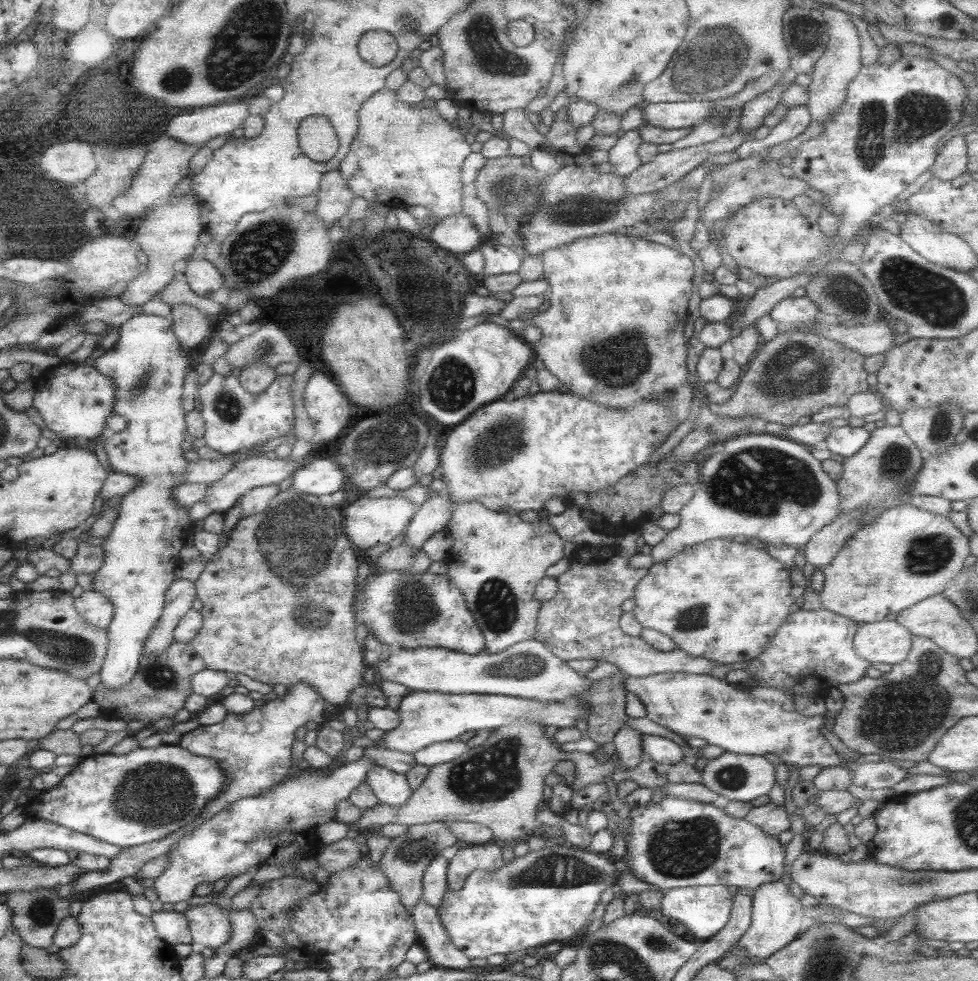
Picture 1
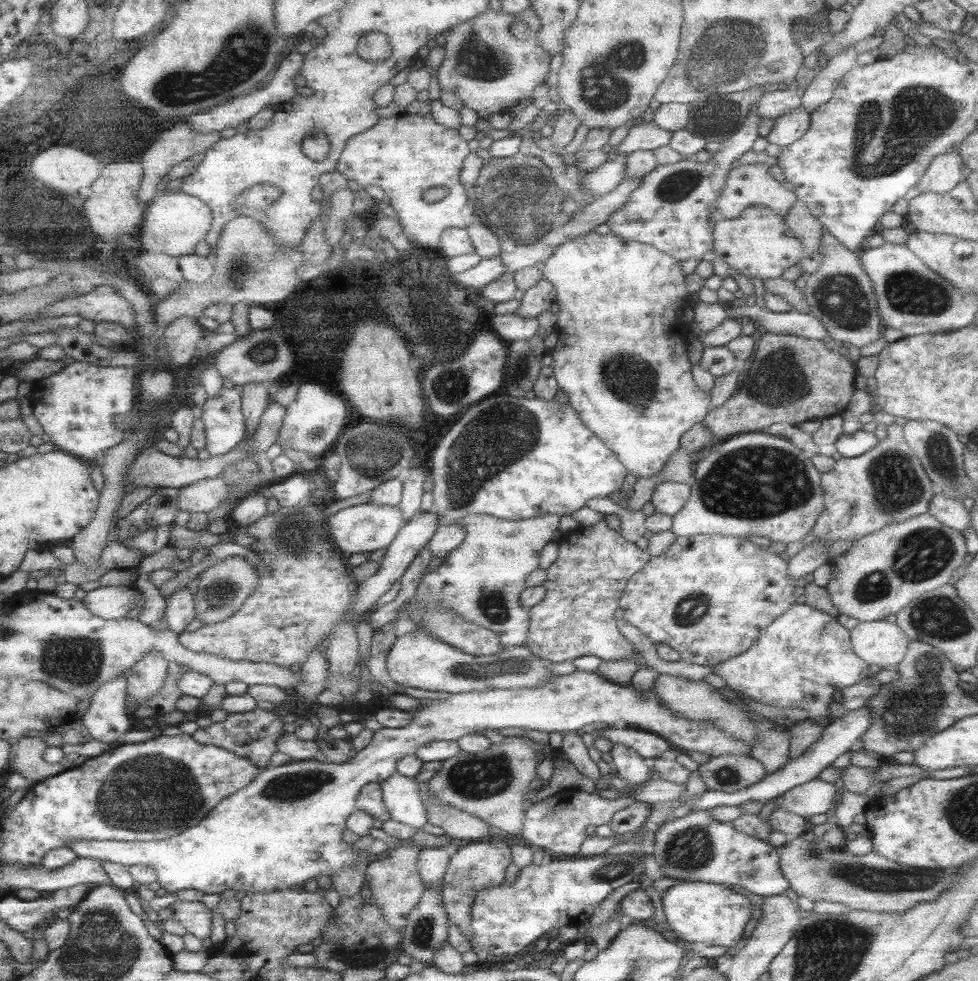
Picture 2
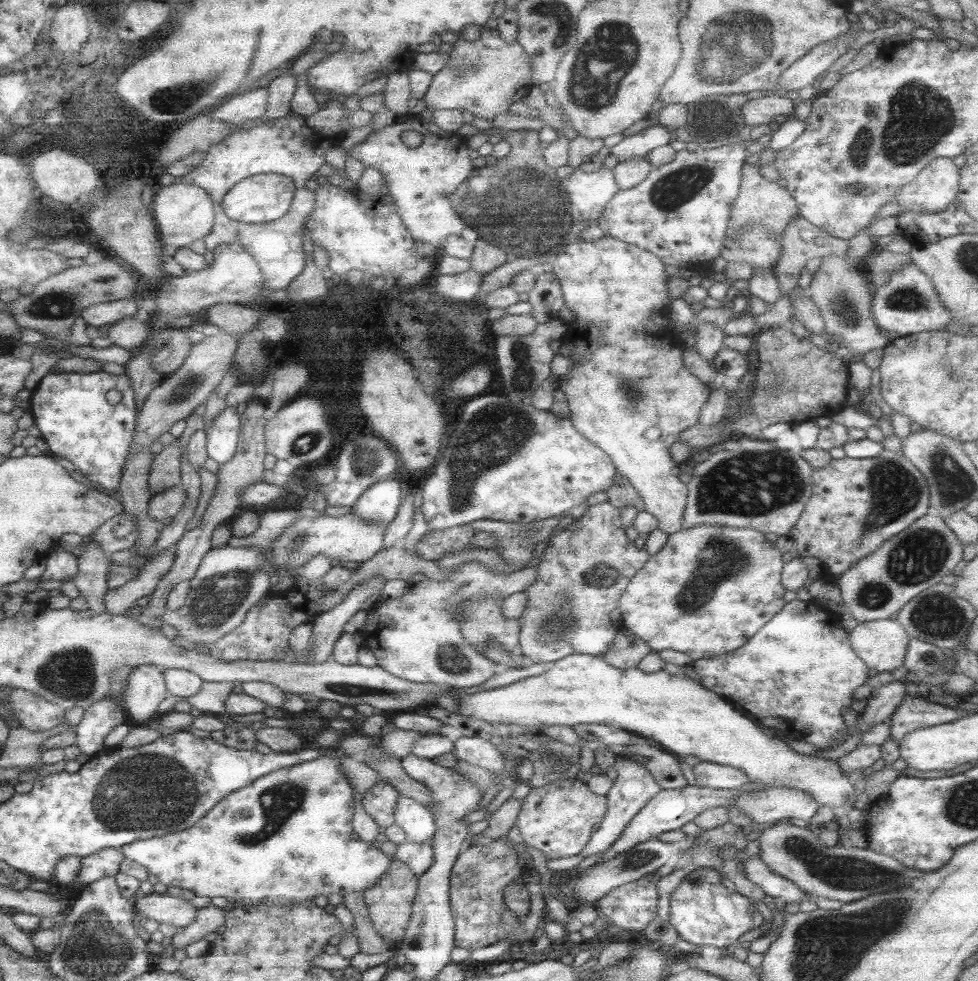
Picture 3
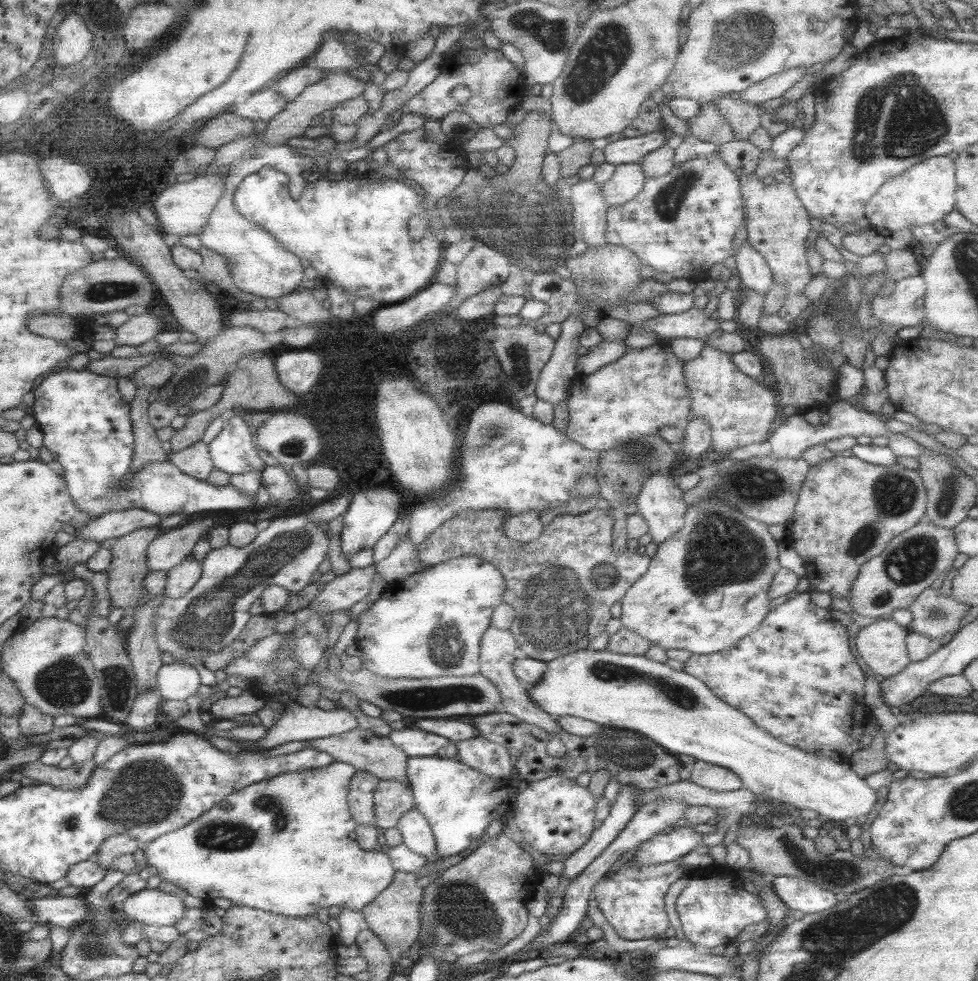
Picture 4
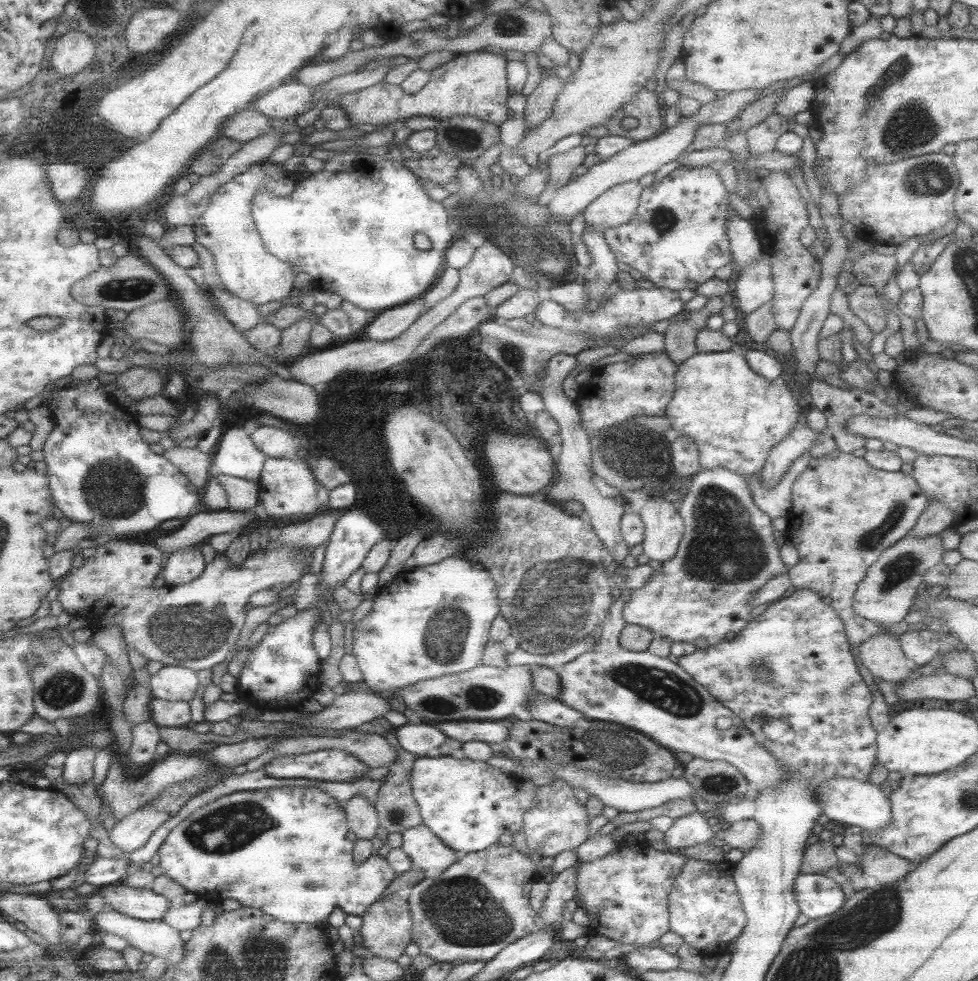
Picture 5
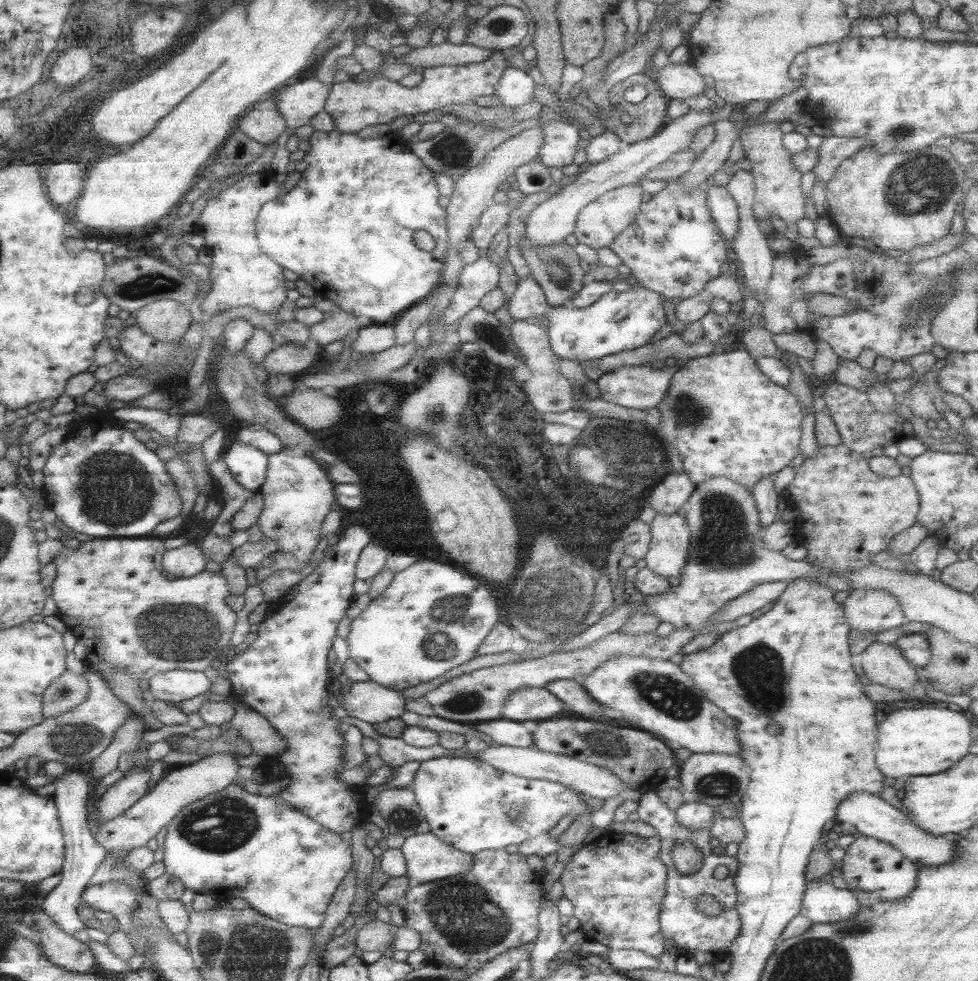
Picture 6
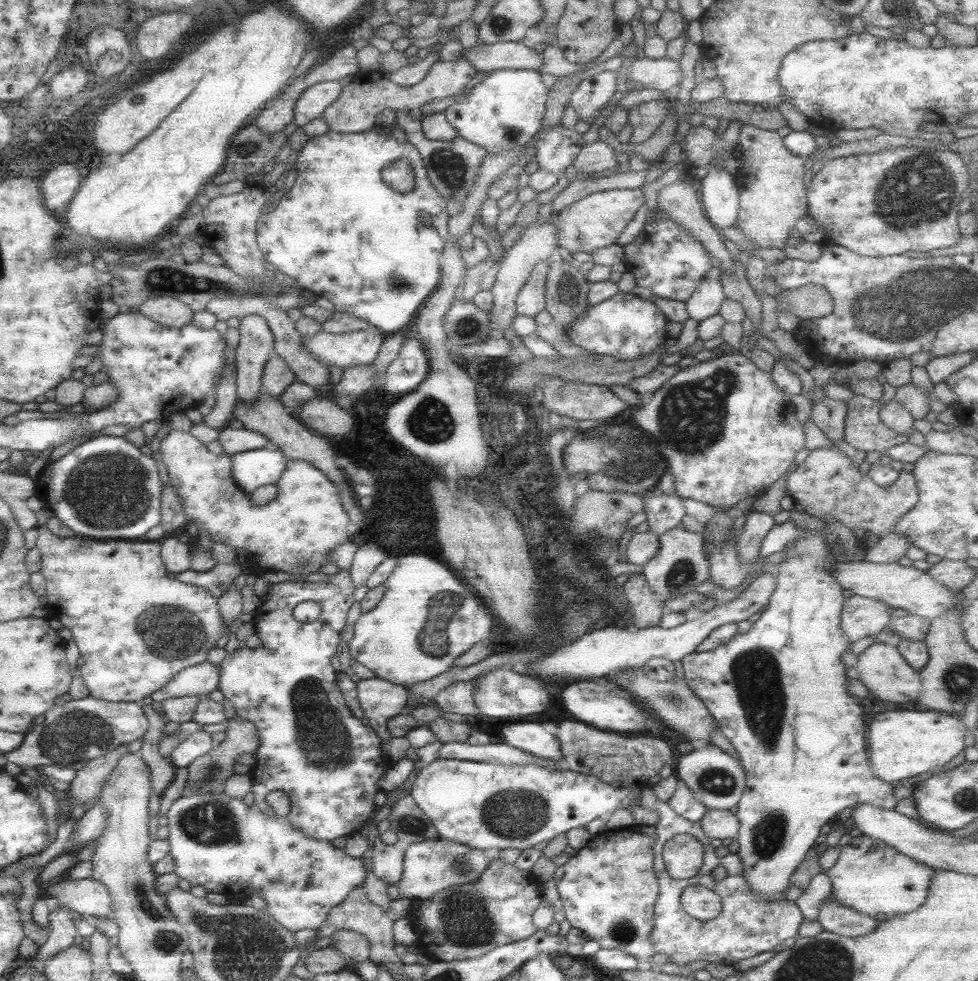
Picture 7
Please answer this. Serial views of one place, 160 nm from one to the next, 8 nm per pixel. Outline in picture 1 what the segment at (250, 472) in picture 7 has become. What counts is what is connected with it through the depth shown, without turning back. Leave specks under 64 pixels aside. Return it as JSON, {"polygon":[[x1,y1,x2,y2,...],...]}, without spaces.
{"polygon":[[213,373,196,392,196,398,201,402,199,415,204,430,201,443,221,455,231,455,241,453,259,442,264,444,285,436,294,425,293,405,288,389,291,381,291,375,276,376,261,394,251,396,241,388,232,373,225,376]]}

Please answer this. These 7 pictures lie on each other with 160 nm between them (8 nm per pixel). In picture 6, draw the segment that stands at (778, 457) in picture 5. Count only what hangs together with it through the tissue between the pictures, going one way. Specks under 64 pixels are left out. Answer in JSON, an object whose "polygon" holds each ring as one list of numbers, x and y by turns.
{"polygon":[[763,476,759,483,751,488,751,496,757,511,758,525,760,528,769,526,773,521,778,519,777,497,773,488,773,478,775,476]]}

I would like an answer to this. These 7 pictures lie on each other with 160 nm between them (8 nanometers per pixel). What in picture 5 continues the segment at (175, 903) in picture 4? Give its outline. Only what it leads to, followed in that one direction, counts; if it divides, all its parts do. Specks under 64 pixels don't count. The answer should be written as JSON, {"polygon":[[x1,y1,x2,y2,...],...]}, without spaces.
{"polygon":[[118,883,98,887,94,893,103,897,109,909,135,920,160,921,165,910,173,903,146,887,135,888]]}

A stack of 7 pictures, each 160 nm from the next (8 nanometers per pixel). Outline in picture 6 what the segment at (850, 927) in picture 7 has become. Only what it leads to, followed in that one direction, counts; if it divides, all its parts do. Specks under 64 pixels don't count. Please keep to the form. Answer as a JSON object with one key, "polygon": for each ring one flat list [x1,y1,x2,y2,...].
{"polygon":[[811,880,806,883,803,896,801,896,799,915,805,916,812,924,839,923,855,913,859,913,859,904,856,897,846,889,837,889,830,882]]}

